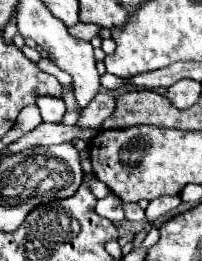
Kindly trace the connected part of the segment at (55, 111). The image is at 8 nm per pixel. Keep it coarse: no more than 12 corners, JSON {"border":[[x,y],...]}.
{"border":[[38,97],[42,121],[60,123],[66,113],[60,97]]}

